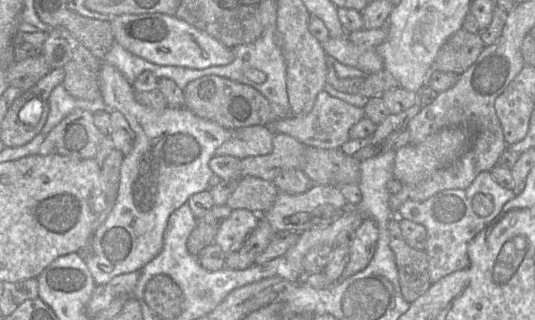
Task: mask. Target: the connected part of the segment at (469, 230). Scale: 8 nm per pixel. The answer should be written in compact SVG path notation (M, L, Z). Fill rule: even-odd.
M482 171L466 189L443 190L425 201L405 201L398 209L398 218L405 218L422 224L427 231L426 253L429 263L429 277L431 284L444 276L465 269L469 266L468 245L470 241L501 212L504 205L516 194L496 182L491 171ZM478 192L490 196L494 209L487 216L478 216L471 204L471 198Z

